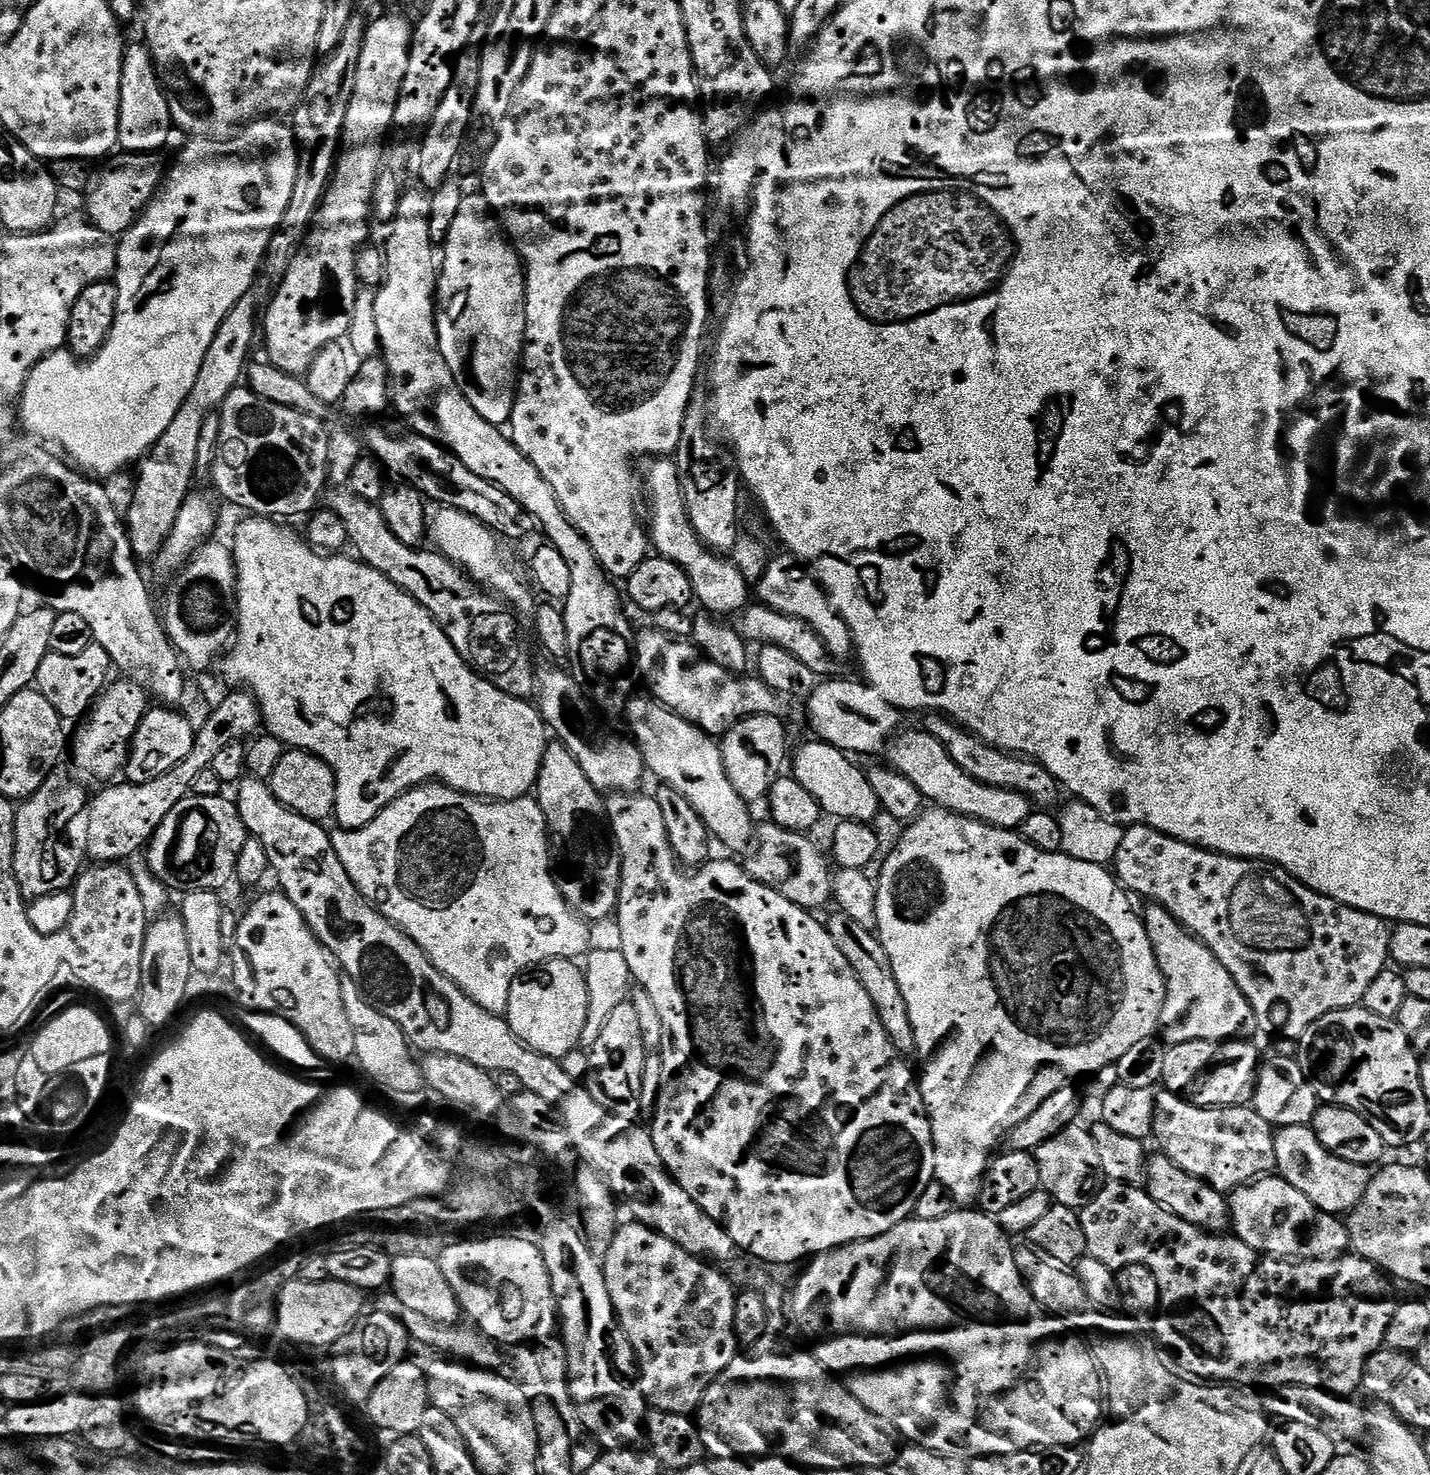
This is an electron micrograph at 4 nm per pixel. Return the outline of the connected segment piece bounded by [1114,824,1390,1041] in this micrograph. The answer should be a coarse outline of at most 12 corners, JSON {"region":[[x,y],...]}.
{"region":[[1124,828],[1114,875],[1299,1041],[1390,928],[1276,864]]}

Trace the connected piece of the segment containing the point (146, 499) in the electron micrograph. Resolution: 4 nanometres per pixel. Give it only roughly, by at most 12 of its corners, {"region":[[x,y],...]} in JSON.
{"region":[[255,295],[226,314],[182,410],[139,461],[132,553],[157,556],[198,476],[202,422],[241,383]]}

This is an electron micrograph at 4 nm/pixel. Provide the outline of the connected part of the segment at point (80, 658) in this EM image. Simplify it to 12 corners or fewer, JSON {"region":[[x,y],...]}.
{"region":[[48,651],[35,689],[61,721],[87,717],[109,683],[110,654]]}

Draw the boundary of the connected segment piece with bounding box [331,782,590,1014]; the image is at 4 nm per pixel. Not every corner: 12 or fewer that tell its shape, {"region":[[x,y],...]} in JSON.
{"region":[[429,782],[332,845],[482,1010],[589,951],[531,795]]}

